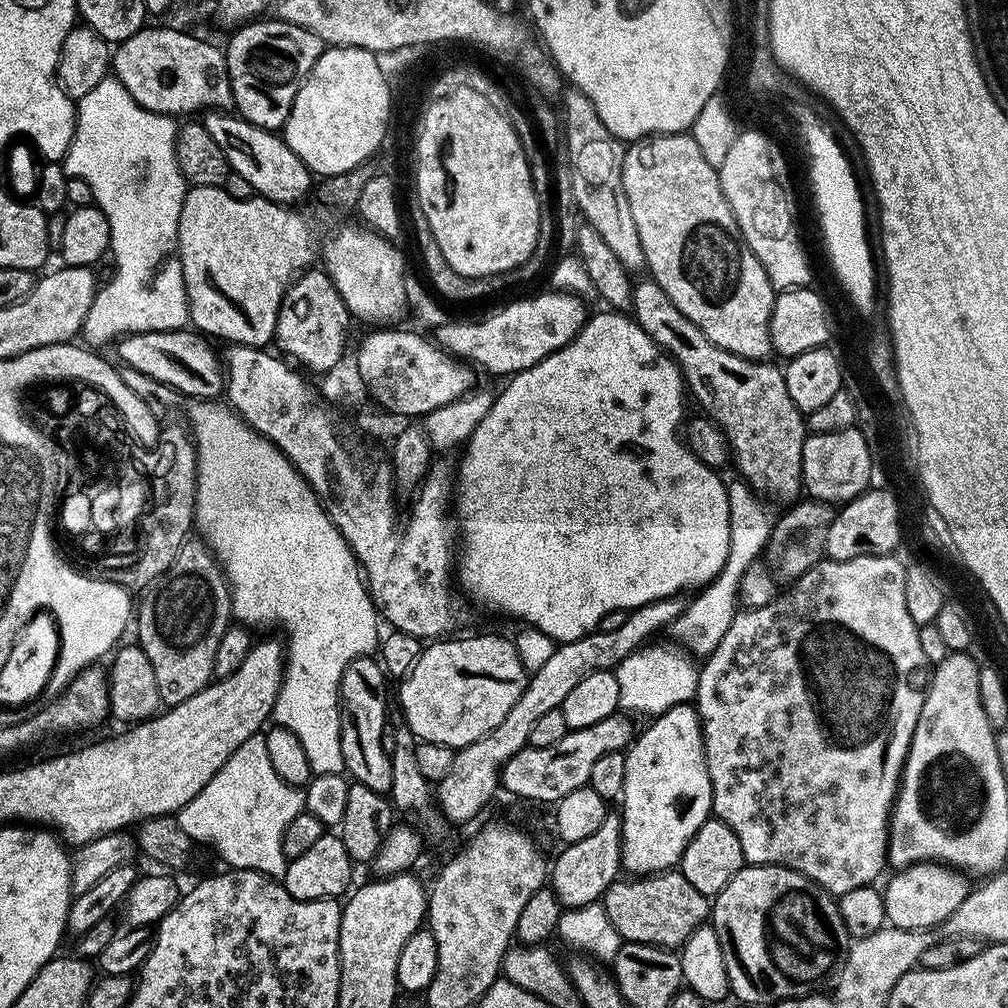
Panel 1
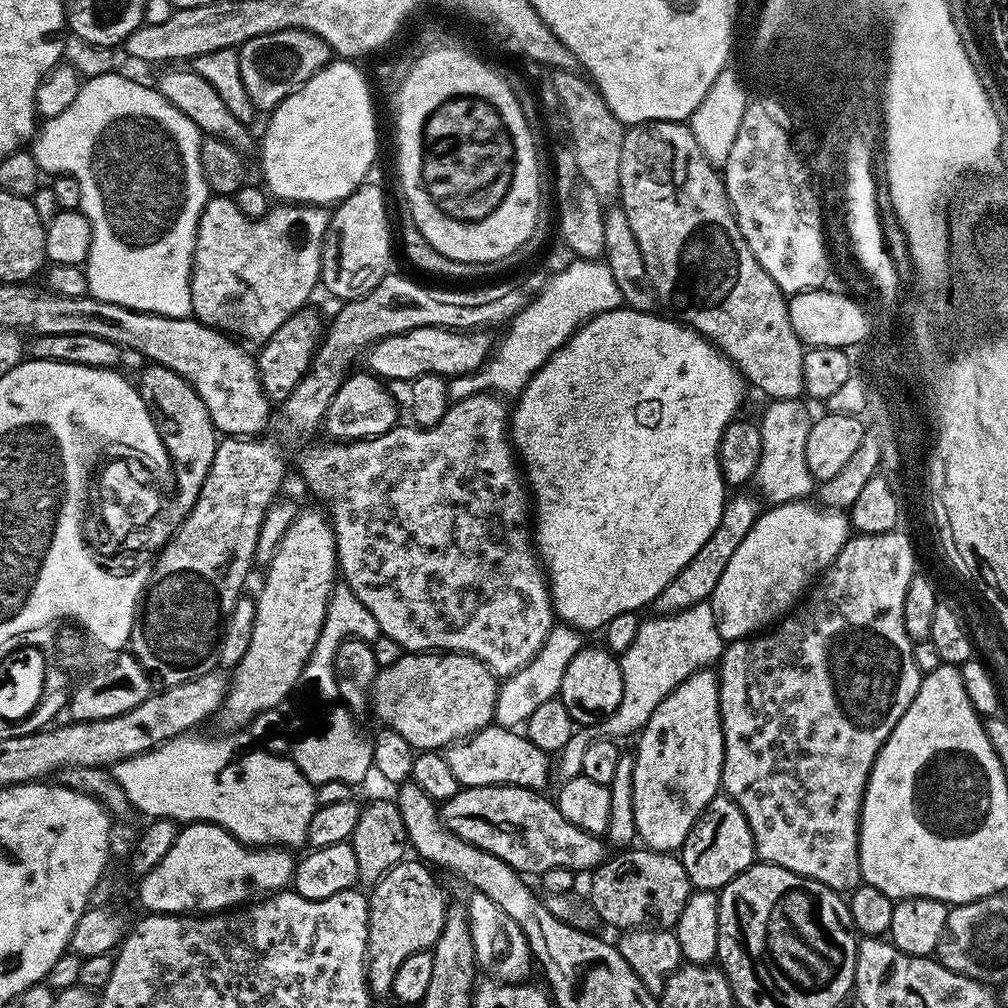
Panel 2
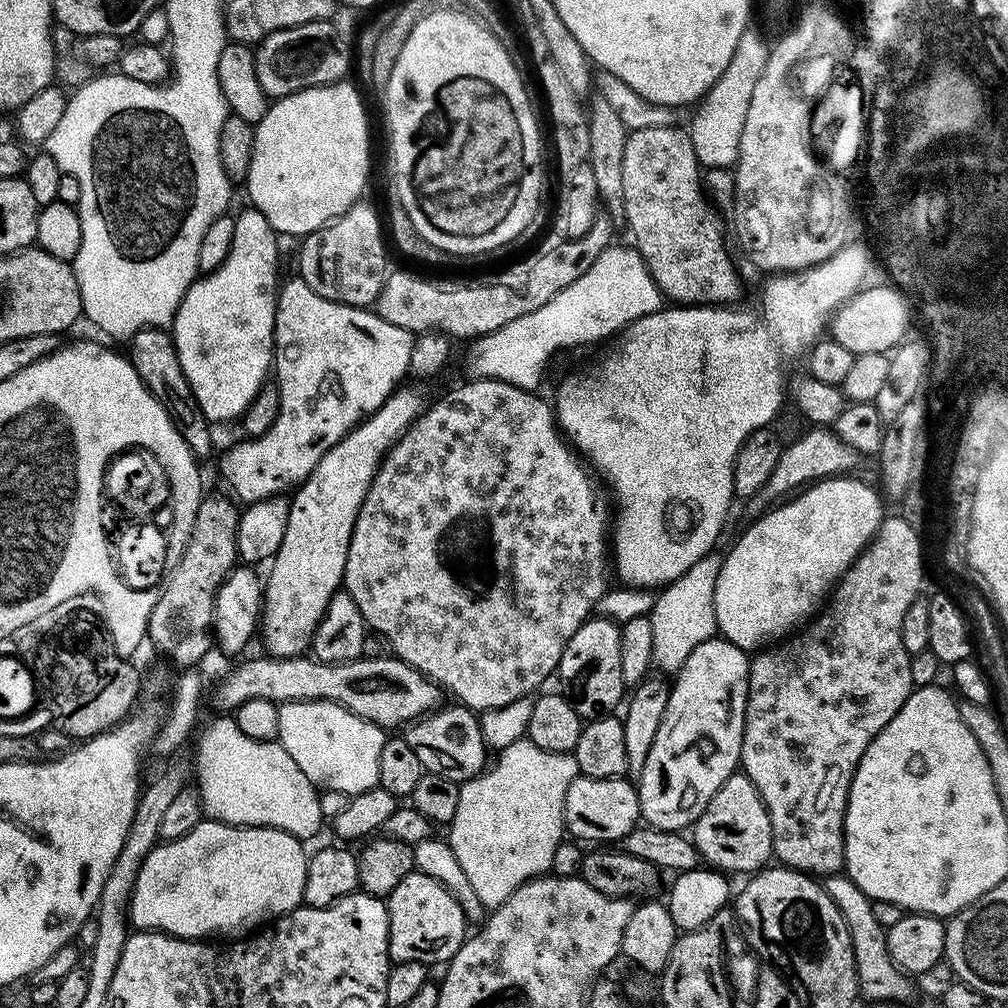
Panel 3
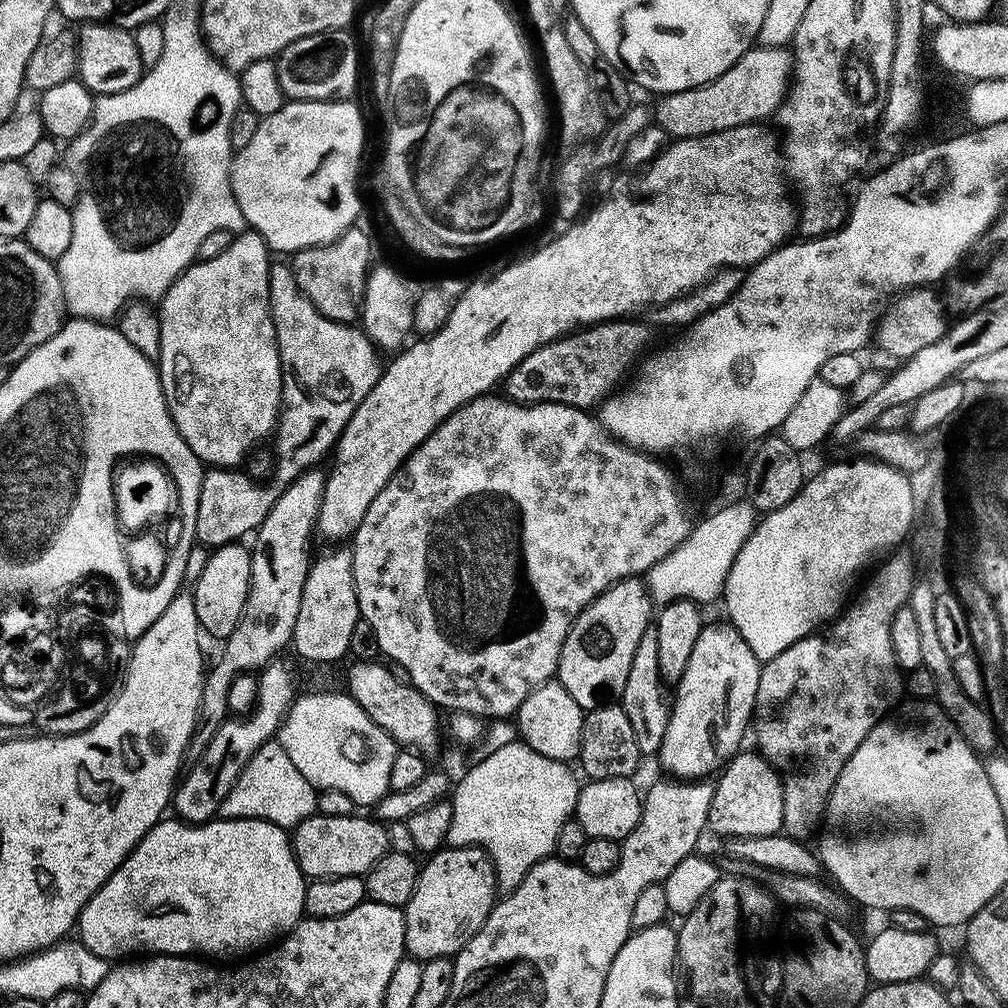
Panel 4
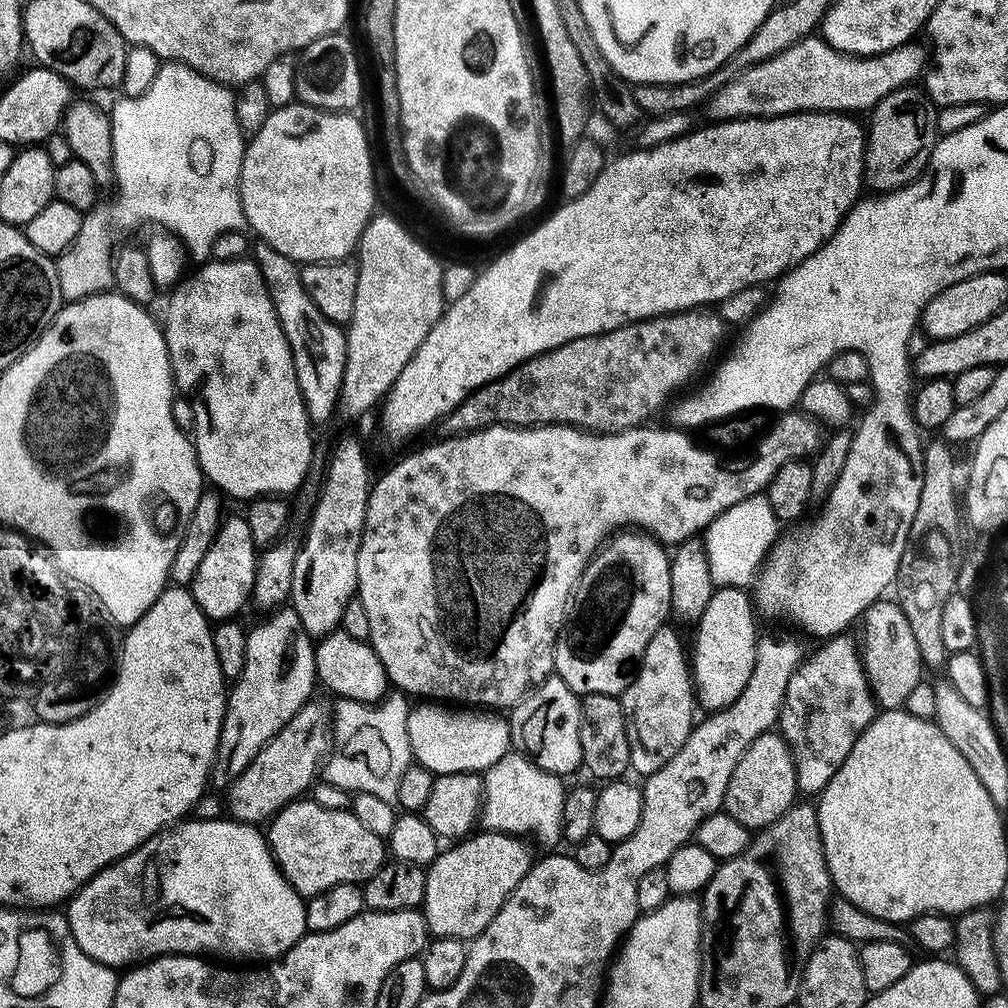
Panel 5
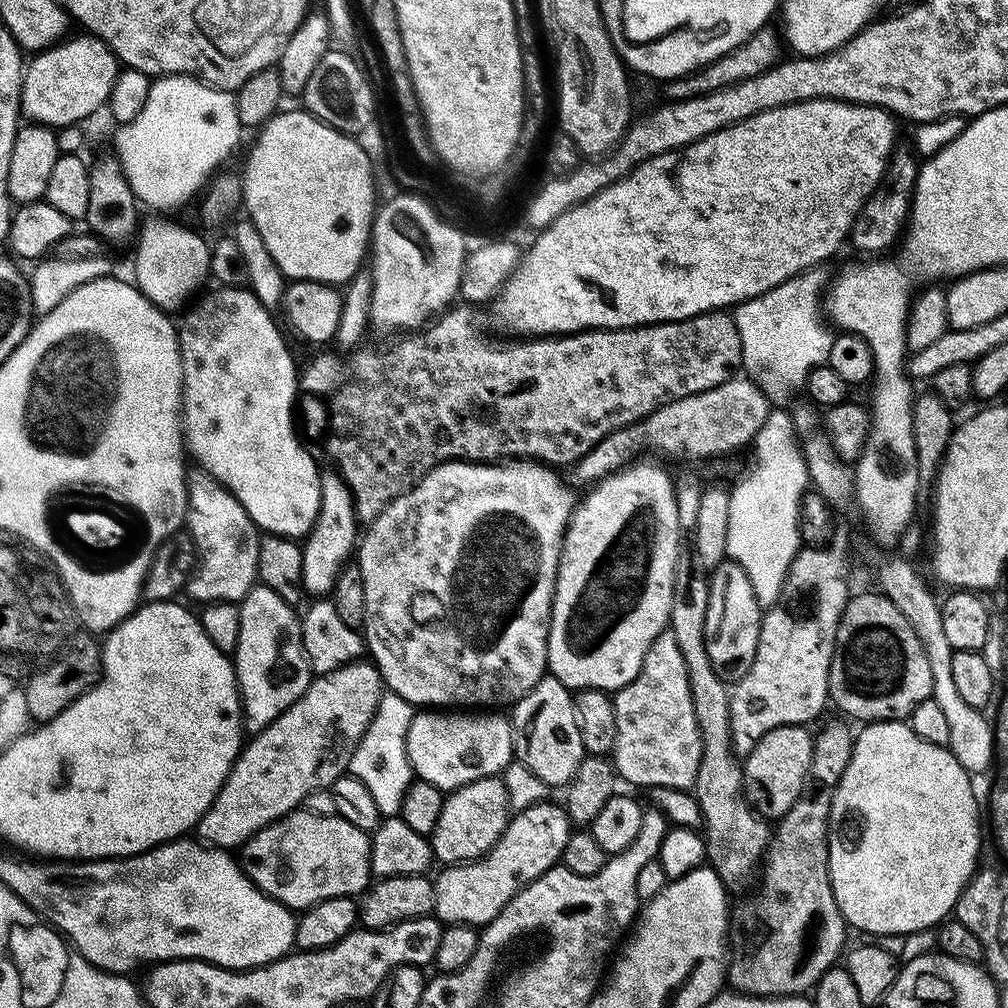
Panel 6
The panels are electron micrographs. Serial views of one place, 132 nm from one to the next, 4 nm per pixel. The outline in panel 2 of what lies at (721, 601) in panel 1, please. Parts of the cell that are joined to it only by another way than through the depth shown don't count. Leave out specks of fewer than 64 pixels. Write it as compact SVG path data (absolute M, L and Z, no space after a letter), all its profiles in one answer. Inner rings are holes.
M800 398L772 400L758 422L762 450L752 480L773 505L801 501L816 488L816 481L806 465L806 443L814 416L802 401Z

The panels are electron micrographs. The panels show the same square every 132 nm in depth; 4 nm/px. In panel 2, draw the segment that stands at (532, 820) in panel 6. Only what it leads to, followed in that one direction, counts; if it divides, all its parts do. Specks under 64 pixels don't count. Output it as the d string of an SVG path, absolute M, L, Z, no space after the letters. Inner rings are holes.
M405 858L395 864L377 884L371 885L367 893L366 979L373 997L387 997L392 990L394 974L398 974L398 966L402 966L402 962L406 962L412 952L422 952L435 945L440 936L446 903L444 892L439 882L432 877L431 871L433 869L427 863L416 858Z

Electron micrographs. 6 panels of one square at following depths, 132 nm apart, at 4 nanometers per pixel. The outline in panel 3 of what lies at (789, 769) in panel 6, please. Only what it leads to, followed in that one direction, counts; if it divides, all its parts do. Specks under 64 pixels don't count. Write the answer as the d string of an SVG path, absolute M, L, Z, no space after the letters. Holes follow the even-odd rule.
M743 771L732 773L710 798L706 810L690 828L692 845L700 851L707 867L725 874L755 874L773 859L770 814L750 778Z

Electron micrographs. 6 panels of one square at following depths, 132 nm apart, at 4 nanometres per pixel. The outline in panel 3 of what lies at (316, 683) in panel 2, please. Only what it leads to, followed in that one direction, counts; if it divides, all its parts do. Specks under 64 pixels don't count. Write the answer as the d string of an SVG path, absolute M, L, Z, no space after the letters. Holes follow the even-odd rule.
M291 700L289 704L279 705L278 742L298 762L298 770L310 778L310 782L320 790L338 790L350 798L360 792L369 792L378 785L378 757L386 739L385 729L368 720L363 720L346 710L341 704L329 700Z

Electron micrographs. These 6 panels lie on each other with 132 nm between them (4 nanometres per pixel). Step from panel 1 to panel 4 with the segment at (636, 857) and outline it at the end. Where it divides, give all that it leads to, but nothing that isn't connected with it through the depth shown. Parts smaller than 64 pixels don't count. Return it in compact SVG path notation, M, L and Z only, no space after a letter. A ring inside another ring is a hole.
M712 622L705 623L702 631L698 634L698 642L694 642L694 651L690 653L690 662L686 662L686 670L682 670L682 678L674 686L674 692L670 700L670 711L668 713L668 725L666 726L666 734L660 743L660 751L658 759L660 764L665 768L667 775L672 778L679 778L681 780L698 780L701 778L711 777L713 774L719 773L724 765L741 751L744 740L744 731L749 731L750 725L754 720L754 713L756 710L756 695L758 694L758 678L760 677L760 669L762 661L754 654L754 650L750 650L750 646L746 642L746 638L742 638L742 634L729 622L723 624L712 624Z

